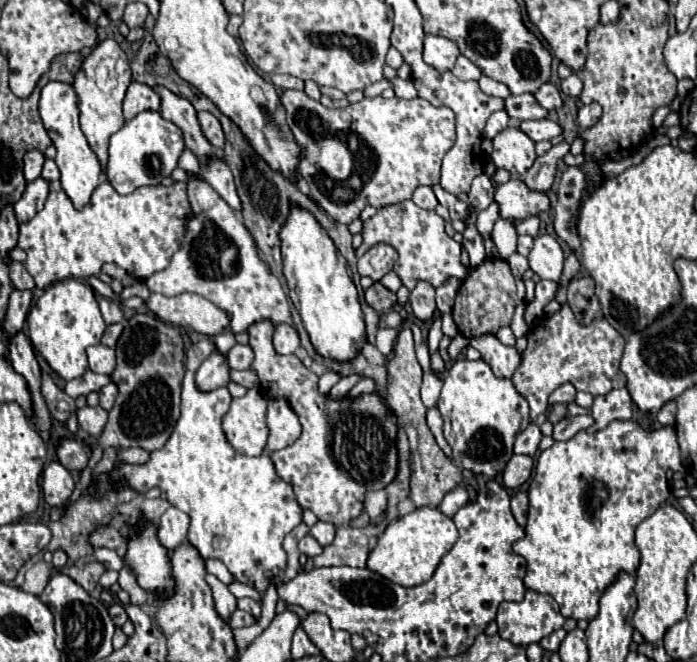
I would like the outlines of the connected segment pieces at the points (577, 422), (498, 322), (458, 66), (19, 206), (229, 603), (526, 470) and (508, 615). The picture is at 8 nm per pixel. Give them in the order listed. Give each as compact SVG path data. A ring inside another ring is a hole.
M587 414L587 416L571 416L571 418L563 418L559 420L555 426L553 426L553 434L551 438L553 440L569 440L573 438L579 430L585 430L593 424L593 418Z
M495 258L485 260L481 266L473 268L471 274L463 280L455 298L453 318L459 332L465 338L475 338L483 334L495 334L499 328L509 326L515 306L517 306L517 290L511 268L503 258Z
M459 56L453 70L451 70L459 80L479 80L481 78L481 70L471 62L467 60L465 56Z
M37 178L27 184L23 196L15 202L15 214L17 214L19 222L31 220L43 208L43 204L49 196L49 188L51 188L51 184L45 178Z
M213 574L207 576L207 584L213 590L213 602L215 602L215 610L221 618L229 618L235 610L237 610L237 598L227 590L227 586Z
M513 456L507 466L503 468L503 486L505 488L519 488L531 476L533 458L529 456Z
M527 590L521 602L503 602L497 612L499 636L517 646L539 642L561 628L563 622L559 604L551 596L533 590Z

